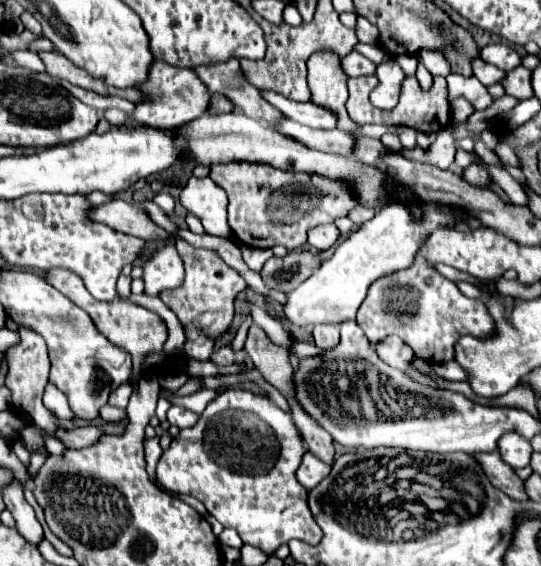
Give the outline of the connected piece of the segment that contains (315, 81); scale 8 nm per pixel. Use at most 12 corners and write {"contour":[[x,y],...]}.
{"contour":[[332,52],[308,60],[310,102],[338,118],[354,130],[346,114],[346,74]]}

